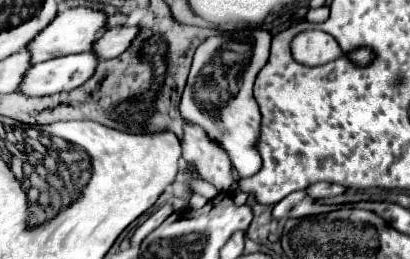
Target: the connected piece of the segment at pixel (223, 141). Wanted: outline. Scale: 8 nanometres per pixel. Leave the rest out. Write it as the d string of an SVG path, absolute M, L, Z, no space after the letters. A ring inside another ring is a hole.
M262 27L220 31L208 37L194 53L190 77L180 101L184 121L206 129L208 137L228 151L240 177L252 177L262 167L262 159L254 149L260 131L260 111L252 97L252 85L258 71L268 61L270 41L272 33Z

